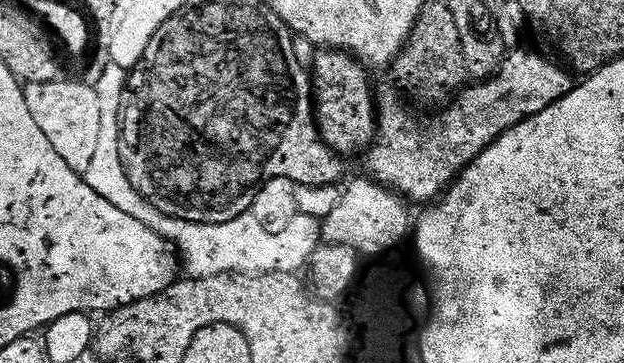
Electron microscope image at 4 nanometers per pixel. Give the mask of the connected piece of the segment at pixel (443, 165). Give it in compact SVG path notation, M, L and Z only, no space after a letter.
M510 49L492 78L466 85L442 109L446 110L441 118L420 122L391 91L385 90L382 94L380 91L375 98L379 111L377 137L367 150L368 177L410 203L432 203L488 146L495 144L499 136L526 118L551 108L560 98L566 98L575 85L574 79L569 79L570 71L525 49Z

